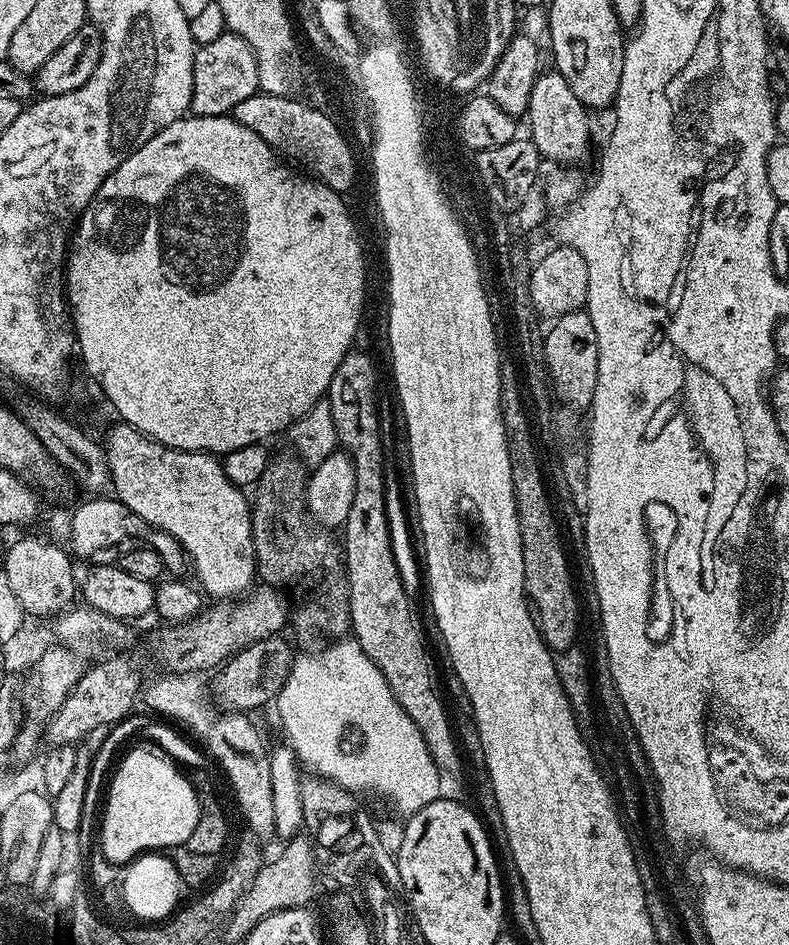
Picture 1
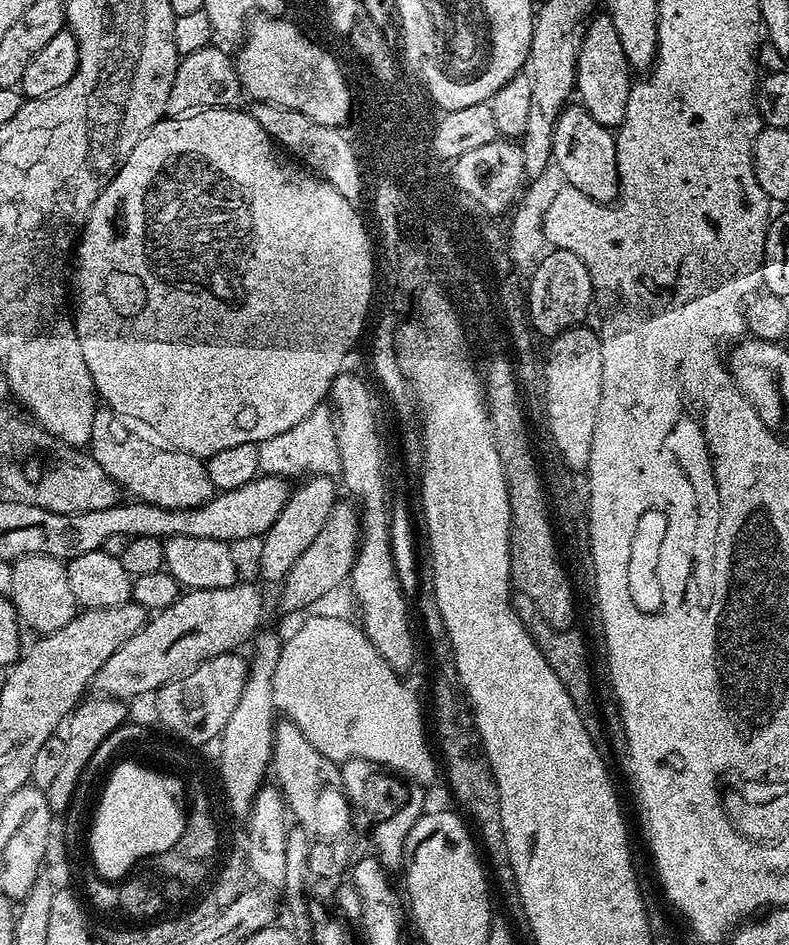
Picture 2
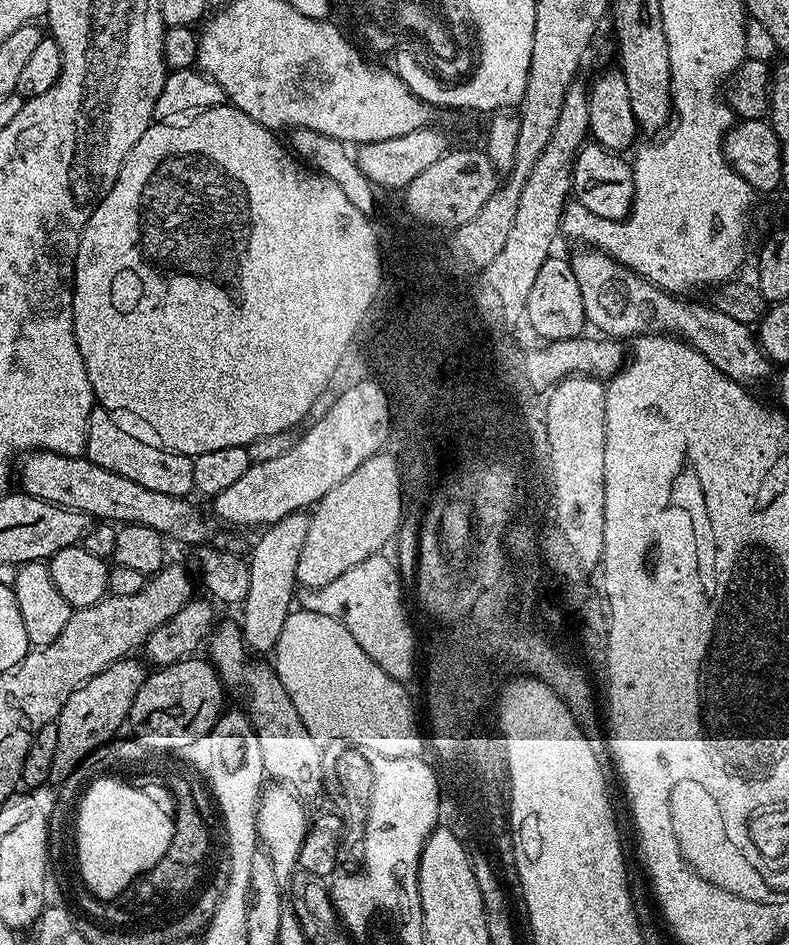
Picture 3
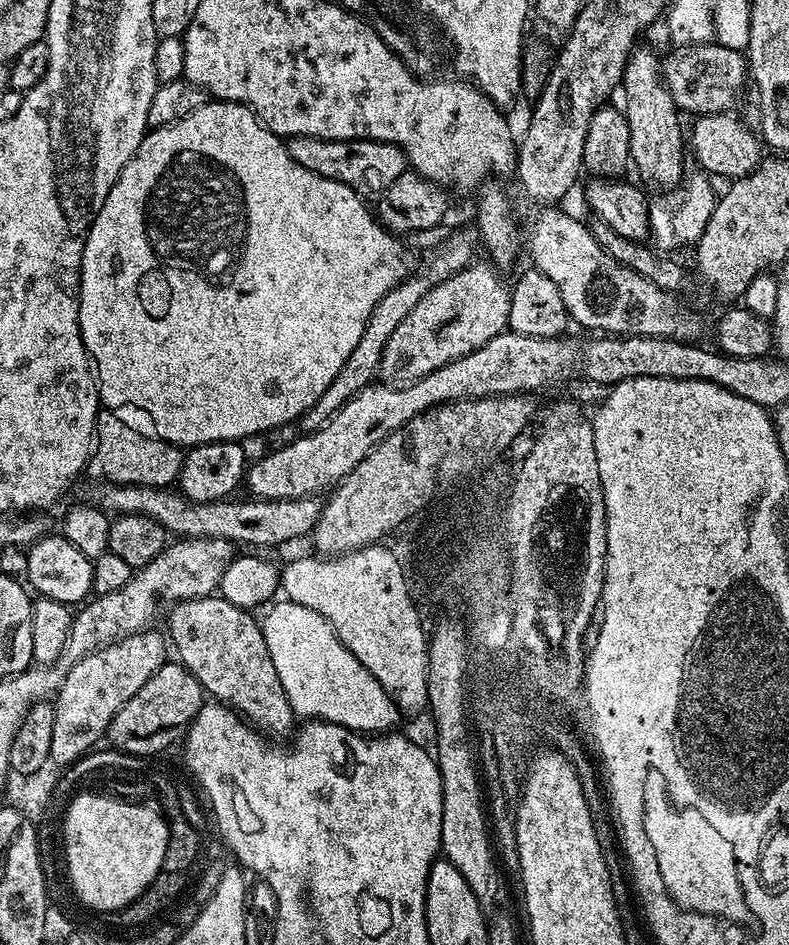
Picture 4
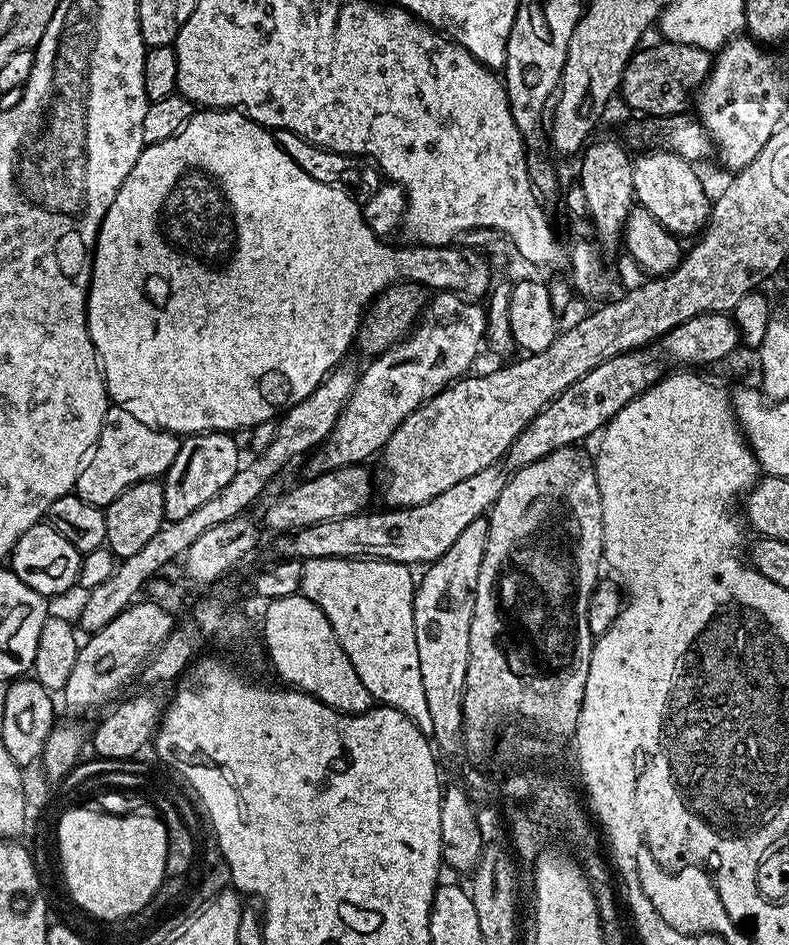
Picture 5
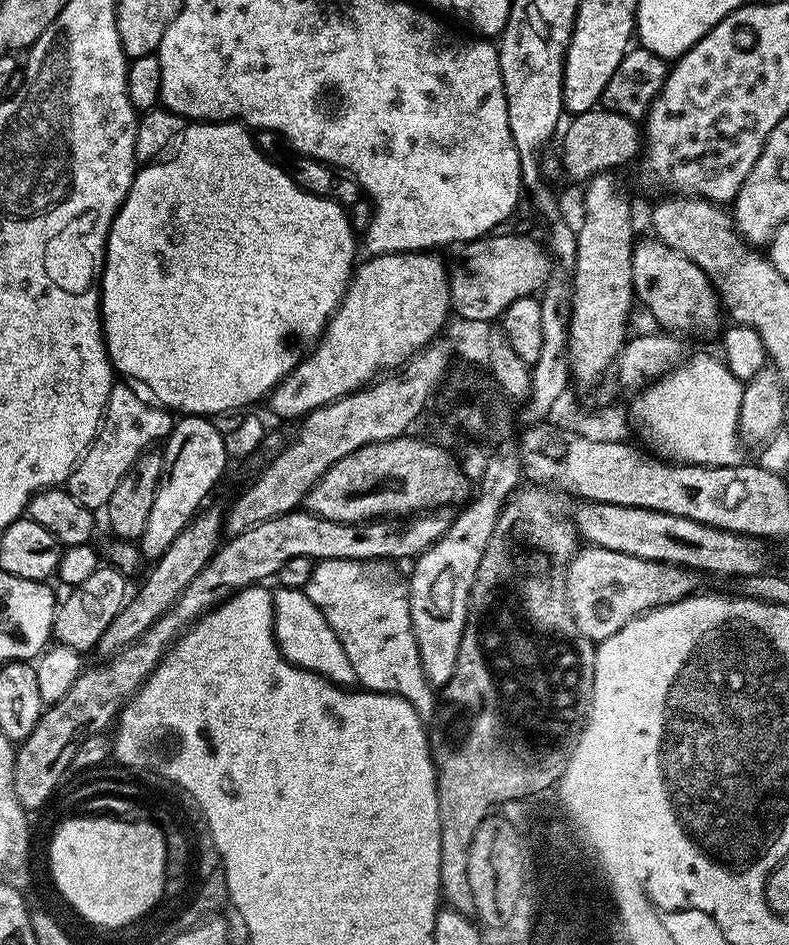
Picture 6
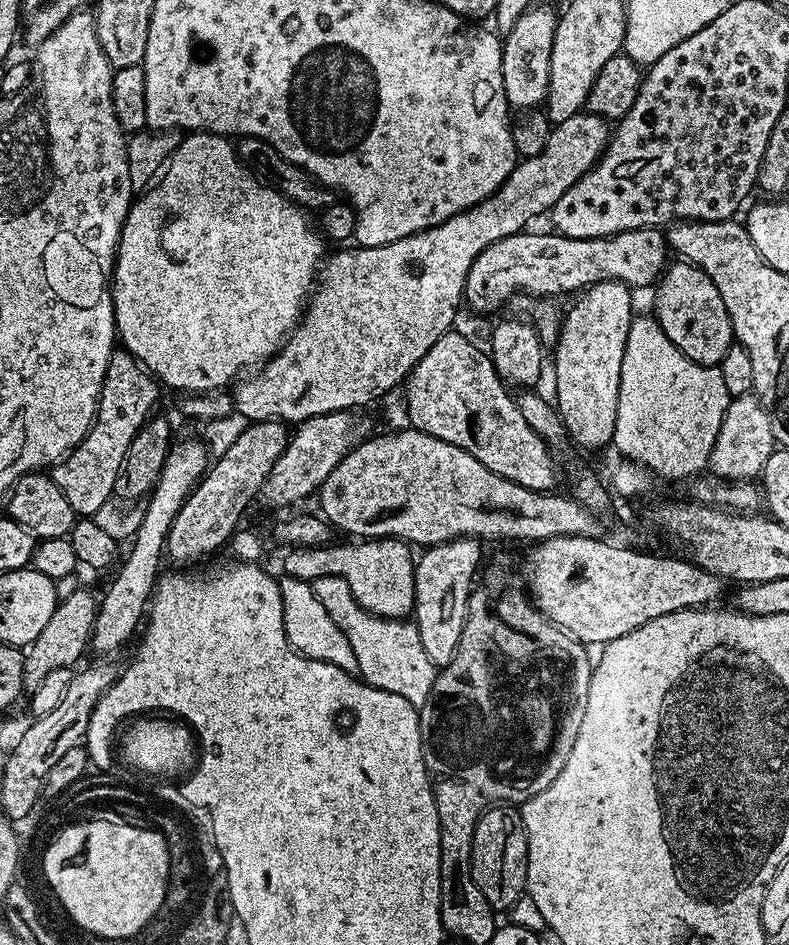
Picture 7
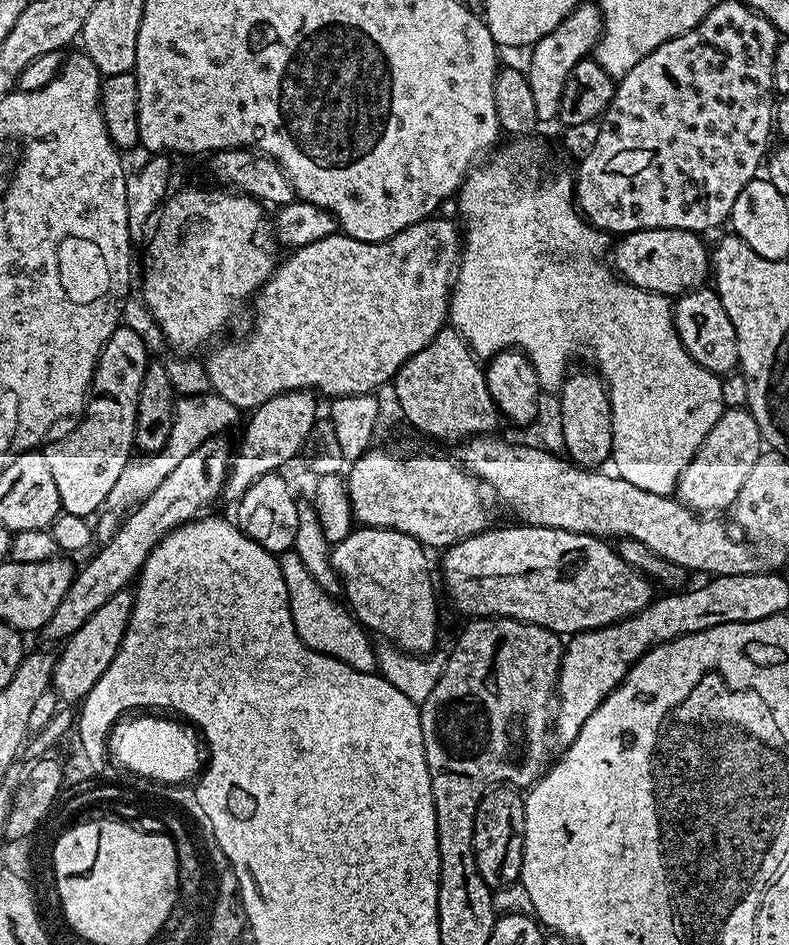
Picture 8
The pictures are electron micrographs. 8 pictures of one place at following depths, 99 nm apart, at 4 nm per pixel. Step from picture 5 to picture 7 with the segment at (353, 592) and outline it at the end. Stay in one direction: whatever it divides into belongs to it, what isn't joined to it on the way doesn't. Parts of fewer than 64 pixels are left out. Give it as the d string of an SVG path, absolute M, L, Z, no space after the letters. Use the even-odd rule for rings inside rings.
M323 575L311 582L318 602L334 618L334 626L346 634L346 642L358 657L358 676L365 684L378 690L390 690L398 698L406 698L419 709L430 698L430 690L436 681L438 667L430 660L422 646L419 630L411 619L388 619L366 611L340 576Z

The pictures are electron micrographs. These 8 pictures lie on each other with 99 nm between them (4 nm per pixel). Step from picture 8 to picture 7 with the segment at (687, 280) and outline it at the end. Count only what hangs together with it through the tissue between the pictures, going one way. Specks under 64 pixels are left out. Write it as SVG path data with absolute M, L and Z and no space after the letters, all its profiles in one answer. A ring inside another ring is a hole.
M656 226L593 240L566 238L552 230L532 231L502 238L476 255L464 283L463 299L467 307L469 304L476 312L492 312L519 292L529 292L532 296L556 296L559 292L576 294L602 280L621 280L629 288L639 290L647 284L655 285L670 260L665 233Z

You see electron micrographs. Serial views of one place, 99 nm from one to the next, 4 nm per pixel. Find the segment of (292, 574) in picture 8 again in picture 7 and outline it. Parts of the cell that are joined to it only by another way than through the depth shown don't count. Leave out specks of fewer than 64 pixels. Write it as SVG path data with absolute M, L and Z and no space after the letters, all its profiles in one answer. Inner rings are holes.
M281 575L280 593L282 594L282 622L286 630L286 638L296 652L306 658L314 658L322 662L330 662L342 670L358 673L358 657L354 654L350 642L346 642L346 634L334 626L334 618L326 614L322 602L314 594L311 583L288 575Z

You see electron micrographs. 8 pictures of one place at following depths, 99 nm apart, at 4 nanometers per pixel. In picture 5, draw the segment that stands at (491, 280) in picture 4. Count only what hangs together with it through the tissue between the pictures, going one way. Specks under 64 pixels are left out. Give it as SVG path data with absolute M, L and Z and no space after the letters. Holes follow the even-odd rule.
M436 292L433 297L408 335L390 345L385 352L379 353L373 359L376 361L365 372L363 369L359 373L356 389L353 390L342 412L338 414L331 436L307 457L309 477L326 474L327 471L346 467L348 464L364 464L370 461L368 459L383 449L390 434L398 430L398 426L407 416L414 414L414 410L421 408L426 401L432 400L443 388L461 379L471 369L468 367L475 362L476 355L485 343L485 305L472 298L457 296L454 292Z

